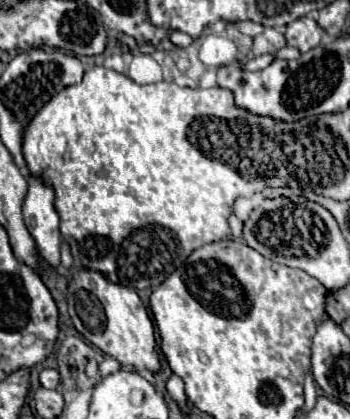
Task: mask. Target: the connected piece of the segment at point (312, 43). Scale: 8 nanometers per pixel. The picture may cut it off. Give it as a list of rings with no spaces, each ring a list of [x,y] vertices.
[[[313,17],[295,19],[293,23],[287,25],[287,31],[285,31],[287,45],[297,47],[303,53],[317,47],[321,43],[323,35],[325,35],[325,31],[317,25],[317,21]]]

